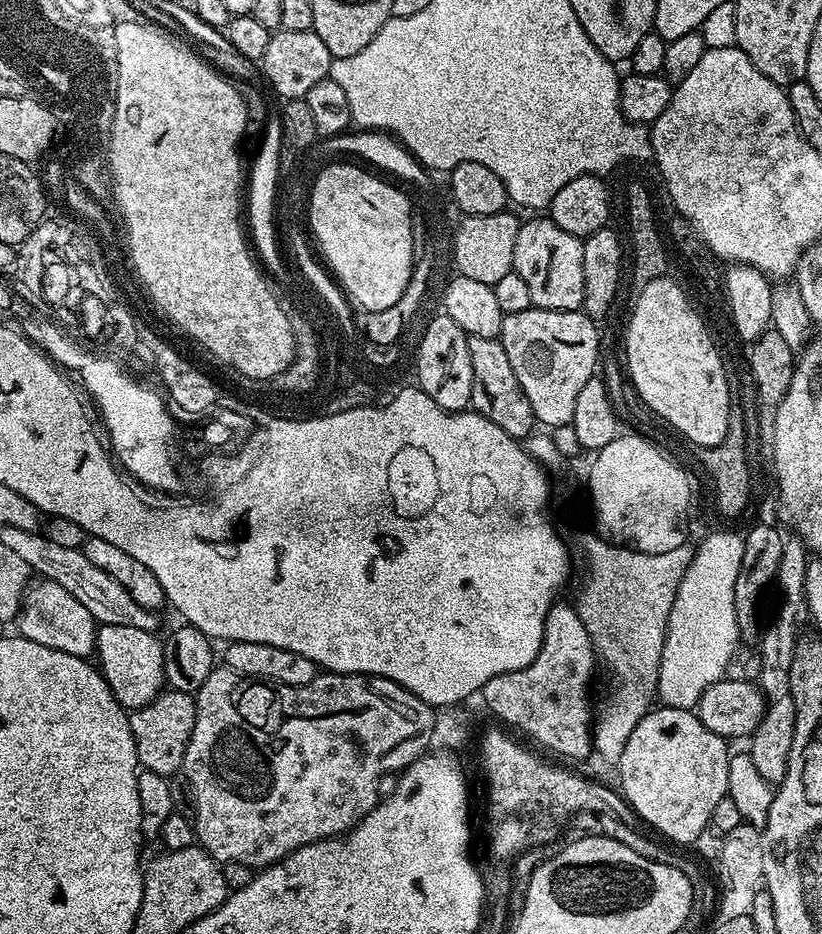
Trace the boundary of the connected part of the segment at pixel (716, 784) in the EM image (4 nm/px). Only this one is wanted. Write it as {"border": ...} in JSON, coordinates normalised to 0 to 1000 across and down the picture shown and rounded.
{"border":[[[798,756],[776,773],[757,803],[752,817],[753,847],[785,883],[799,887],[804,896],[814,895],[827,904],[837,904],[855,893],[856,885],[860,888],[865,883],[869,863],[886,851],[886,797],[882,789],[859,782],[845,761]]]}

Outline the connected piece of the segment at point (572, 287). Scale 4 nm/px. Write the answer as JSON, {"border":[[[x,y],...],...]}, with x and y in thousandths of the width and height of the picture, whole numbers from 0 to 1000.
{"border":[[[670,233],[639,234],[625,259],[623,290],[636,298],[645,310],[648,327],[680,334],[704,334],[710,329],[710,303],[708,302],[709,256],[684,246]]]}

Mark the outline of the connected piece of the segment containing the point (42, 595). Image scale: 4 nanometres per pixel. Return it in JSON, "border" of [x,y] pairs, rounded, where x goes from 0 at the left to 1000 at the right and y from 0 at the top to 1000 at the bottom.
{"border":[[[45,620],[30,633],[17,671],[30,685],[46,687],[46,692],[61,692],[61,696],[75,696],[75,700],[107,704],[117,696],[117,663],[85,632],[75,632],[75,627],[64,621]]]}

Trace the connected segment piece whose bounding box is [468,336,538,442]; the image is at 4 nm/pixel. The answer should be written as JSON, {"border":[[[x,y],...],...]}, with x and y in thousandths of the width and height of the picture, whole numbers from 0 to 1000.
{"border":[[[569,362],[569,374],[572,375],[572,396],[574,397],[574,409],[580,421],[589,423],[588,444],[601,452],[601,456],[616,460],[627,471],[637,473],[650,463],[655,451],[650,439],[645,435],[645,426],[635,418],[630,410],[630,404],[620,393],[620,383],[616,380],[616,370],[606,362]]]}

